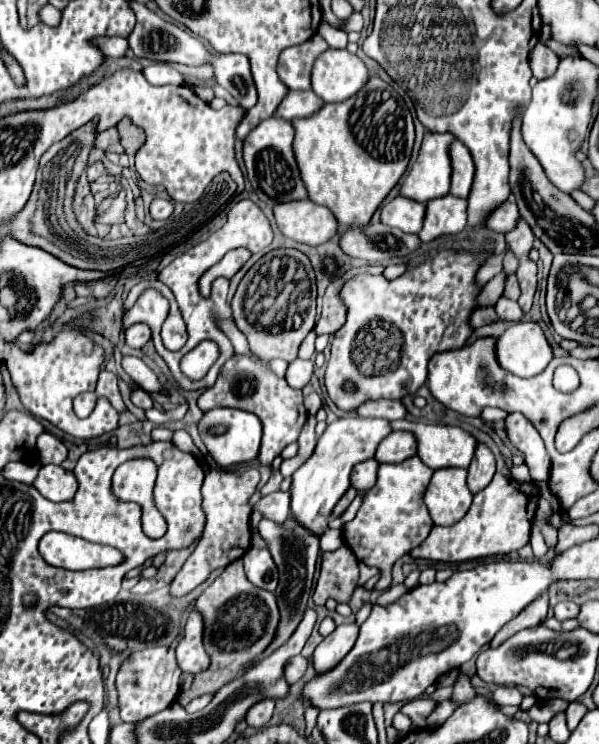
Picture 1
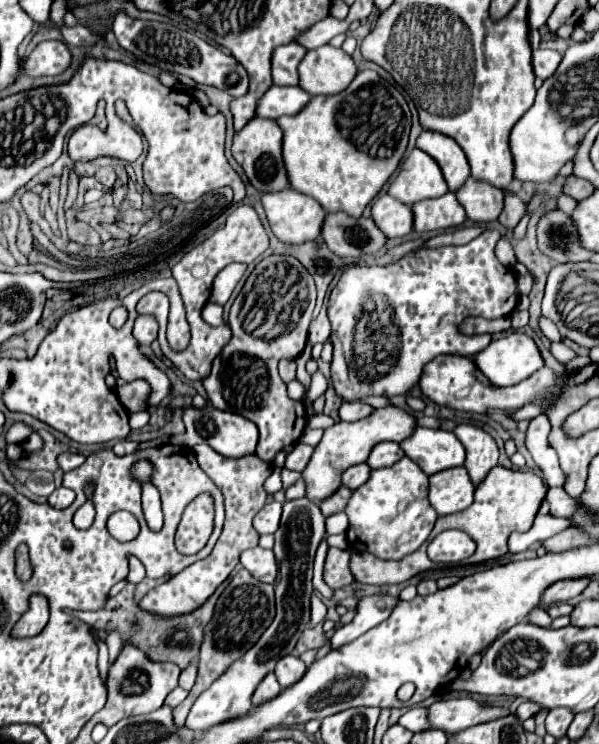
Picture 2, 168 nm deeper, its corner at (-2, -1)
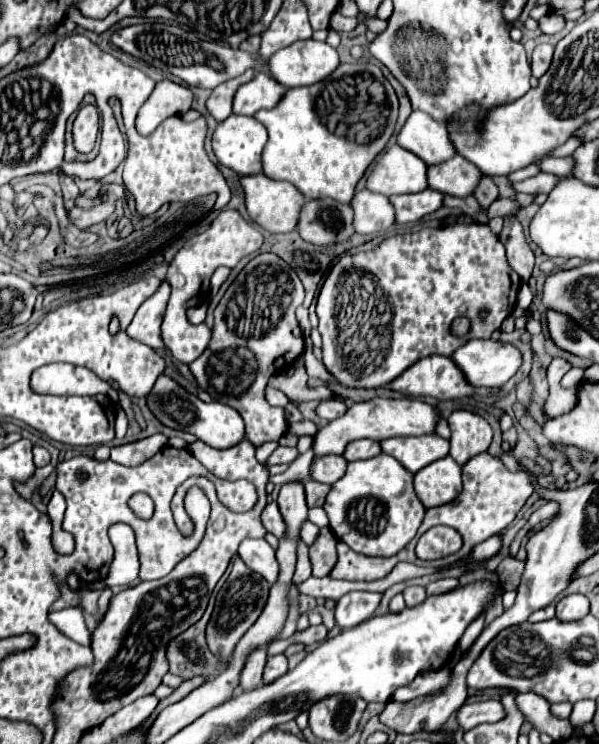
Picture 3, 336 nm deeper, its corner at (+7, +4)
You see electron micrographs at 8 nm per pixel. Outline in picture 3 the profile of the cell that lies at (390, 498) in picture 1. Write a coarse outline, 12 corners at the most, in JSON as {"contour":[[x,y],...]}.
{"contour":[[392,455],[350,463],[324,503],[362,555],[396,555],[426,513]]}

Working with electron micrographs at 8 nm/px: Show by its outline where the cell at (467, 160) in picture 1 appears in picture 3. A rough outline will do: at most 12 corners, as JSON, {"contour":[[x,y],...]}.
{"contour":[[412,111],[398,145],[428,165],[456,155],[448,129]]}

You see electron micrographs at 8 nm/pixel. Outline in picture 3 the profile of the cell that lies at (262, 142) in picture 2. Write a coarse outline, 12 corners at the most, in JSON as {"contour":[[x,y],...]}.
{"contour":[[230,115],[212,135],[216,159],[240,177],[262,173],[268,131]]}

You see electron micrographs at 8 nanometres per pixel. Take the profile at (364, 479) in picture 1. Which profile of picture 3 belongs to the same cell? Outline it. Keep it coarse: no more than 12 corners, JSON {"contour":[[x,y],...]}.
{"contour":[[338,455],[318,457],[312,479],[332,485],[344,475],[348,461]]}

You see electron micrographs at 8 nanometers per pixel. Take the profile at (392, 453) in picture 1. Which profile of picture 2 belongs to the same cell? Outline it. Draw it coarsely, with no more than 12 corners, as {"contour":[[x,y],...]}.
{"contour":[[381,442],[371,450],[367,466],[393,466],[405,454],[395,442]]}

